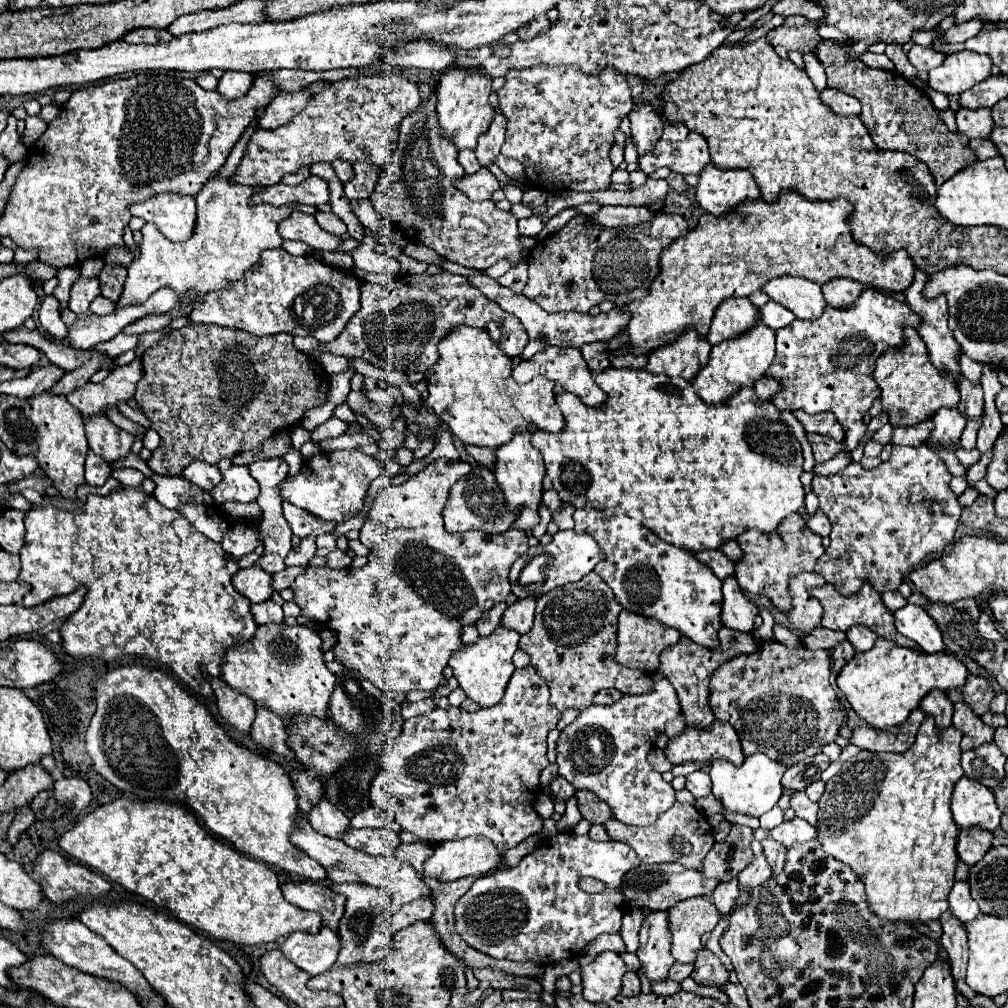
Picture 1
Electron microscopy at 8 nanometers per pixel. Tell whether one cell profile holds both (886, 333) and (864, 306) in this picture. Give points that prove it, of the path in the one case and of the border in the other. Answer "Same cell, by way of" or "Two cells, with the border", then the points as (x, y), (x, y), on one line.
Same cell, by way of (883, 332)

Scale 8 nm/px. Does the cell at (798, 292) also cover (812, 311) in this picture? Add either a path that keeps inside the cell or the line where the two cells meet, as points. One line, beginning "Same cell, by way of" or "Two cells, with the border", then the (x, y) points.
Same cell, by way of (814, 296)

